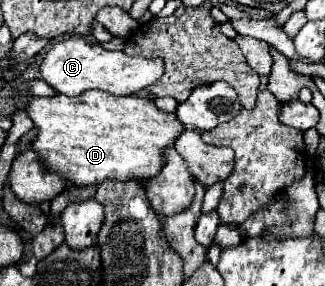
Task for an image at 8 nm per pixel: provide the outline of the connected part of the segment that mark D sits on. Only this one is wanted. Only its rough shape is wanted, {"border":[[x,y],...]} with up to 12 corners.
{"border":[[103,90],[33,98],[31,148],[75,186],[149,180],[175,112]]}

